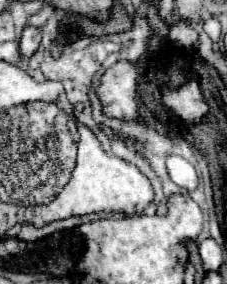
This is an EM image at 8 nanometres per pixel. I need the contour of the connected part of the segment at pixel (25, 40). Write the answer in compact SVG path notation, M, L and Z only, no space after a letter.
M27 26L23 30L23 36L19 40L19 54L29 58L35 54L35 50L39 48L39 42L41 42L41 28L35 28L35 26Z

